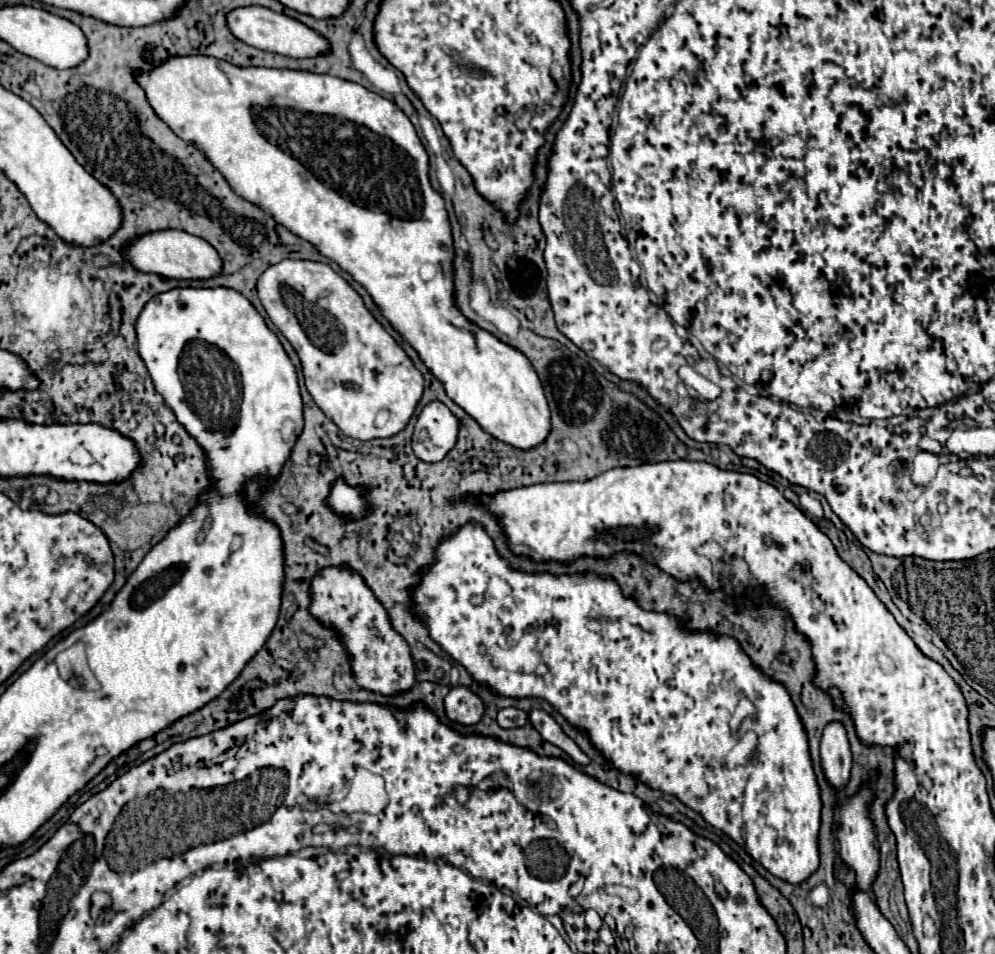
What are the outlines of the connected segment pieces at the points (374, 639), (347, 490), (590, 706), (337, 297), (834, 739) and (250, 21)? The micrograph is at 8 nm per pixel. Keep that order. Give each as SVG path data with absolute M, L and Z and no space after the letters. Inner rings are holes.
M328 567L312 579L312 605L310 611L324 625L338 629L342 643L348 649L356 681L382 695L394 695L410 689L414 683L414 661L406 639L394 631L388 613L372 591L364 585L362 577L340 567Z
M338 477L330 485L330 493L326 497L326 505L338 517L350 517L352 521L362 519L370 511L368 487L364 485L348 485L342 477Z
M464 525L448 541L444 541L444 543L438 545L438 561L436 561L436 565L432 569L428 569L422 575L422 583L420 583L420 587L414 593L412 613L418 615L426 623L426 627L430 631L430 637L436 643L440 643L442 649L448 655L452 655L460 665L464 665L478 683L488 685L498 695L506 695L506 697L540 697L540 699L548 701L574 727L588 731L592 745L598 745L598 749L610 759L610 763L616 769L620 769L622 773L634 773L644 783L648 783L650 787L660 789L664 793L676 795L684 805L688 805L690 809L698 811L712 827L716 827L716 829L724 831L726 835L730 835L740 847L744 847L772 875L776 875L776 877L780 877L780 879L784 879L788 883L802 883L804 879L808 879L818 869L818 829L820 829L820 807L822 807L822 803L820 803L820 789L818 789L818 783L816 783L816 777L814 777L814 769L812 769L812 761L810 761L810 753L808 753L808 739L806 739L804 725L802 725L802 721L800 721L800 717L796 713L796 707L794 707L788 691L780 683L774 683L768 677L762 677L762 673L750 663L748 655L742 653L742 649L736 643L736 639L730 639L730 637L714 637L710 633L700 633L700 631L688 631L678 617L670 617L666 613L650 613L650 611L644 611L644 609L638 607L638 603L634 599L626 599L622 595L618 583L612 581L612 579L606 581L606 579L600 579L596 575L560 575L560 577L554 577L554 575L548 575L548 573L542 573L542 575L526 575L526 573L514 571L514 569L510 569L506 565L506 561L502 561L498 557L492 539L478 525ZM492 575L498 575L500 579L504 579L512 587L512 593L508 597L504 597L504 599L484 597L484 601L480 605L472 605L470 599L474 595L484 595L486 593L488 581L490 581ZM506 627L510 627L512 635L504 635ZM522 633L534 633L536 635L536 639L538 639L536 649L542 653L544 663L538 665L532 673L522 673L522 671L510 673L510 671L506 671L502 667L494 667L492 653L490 653L492 643L504 643L502 649L508 649L508 645L510 647L516 645L516 641L520 639ZM742 697L748 697L754 703L756 713L750 715L750 717L746 717L742 721L738 733L734 735L730 731L730 719L732 719L732 713L734 713L734 709L736 709L736 705L738 705L738 701ZM748 729L752 729L758 735L758 747L752 751L750 759L744 765L738 765L734 769L728 769L726 767L726 755L728 755L728 751L738 743L738 739Z
M282 259L258 277L256 289L268 317L296 349L302 361L306 387L314 397L314 403L338 425L342 433L368 441L376 437L392 437L406 427L422 397L424 377L392 335L372 317L362 297L346 279L342 279L328 263Z
M830 723L824 729L820 741L820 759L826 781L832 785L834 791L842 791L850 779L852 753L846 739L846 731L840 723Z
M252 5L252 7L238 7L236 11L230 11L226 15L226 23L228 29L232 31L232 35L236 35L236 39L256 47L256 49L264 49L264 51L274 51L286 57L316 57L318 53L326 53L328 51L328 41L318 35L316 31L308 29L306 25L302 25L300 21L286 17L282 13L276 13L272 9L260 7L260 5Z

